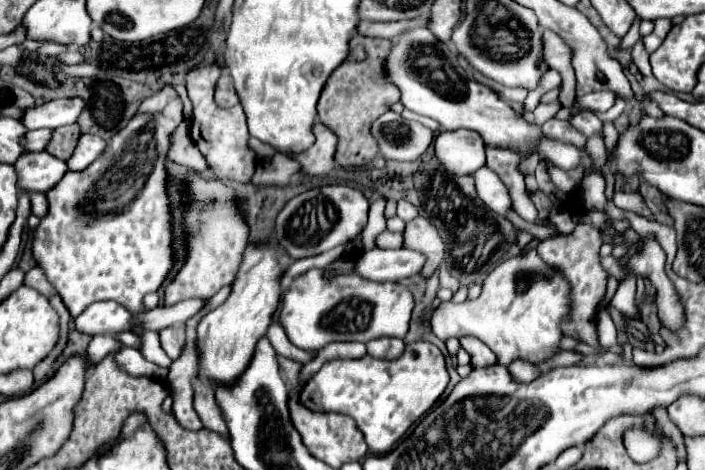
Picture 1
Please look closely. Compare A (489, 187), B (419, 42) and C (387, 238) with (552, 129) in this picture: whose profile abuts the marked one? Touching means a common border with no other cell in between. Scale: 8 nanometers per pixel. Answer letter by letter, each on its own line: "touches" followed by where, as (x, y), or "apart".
A: apart
B: touches (560, 142)
C: apart

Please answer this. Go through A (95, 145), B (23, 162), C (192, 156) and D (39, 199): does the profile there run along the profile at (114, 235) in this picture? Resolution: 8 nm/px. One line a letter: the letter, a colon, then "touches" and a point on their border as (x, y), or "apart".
A: touches (91, 162)
B: touches (57, 182)
C: touches (169, 139)
D: touches (47, 206)

